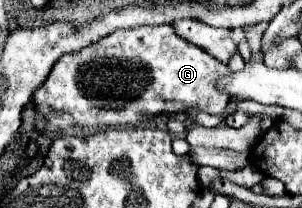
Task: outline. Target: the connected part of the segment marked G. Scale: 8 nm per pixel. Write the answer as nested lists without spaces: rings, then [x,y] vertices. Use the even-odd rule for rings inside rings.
[[[170,24],[160,26],[136,26],[128,30],[116,30],[104,40],[90,44],[78,52],[66,54],[56,60],[42,88],[34,90],[32,102],[36,106],[50,106],[58,116],[42,116],[46,130],[54,134],[66,134],[74,128],[100,128],[100,126],[136,126],[150,122],[162,114],[182,112],[184,108],[196,106],[206,114],[222,114],[230,96],[218,86],[222,76],[228,76],[228,66],[218,62],[214,56],[198,48],[196,44],[180,38]]]

